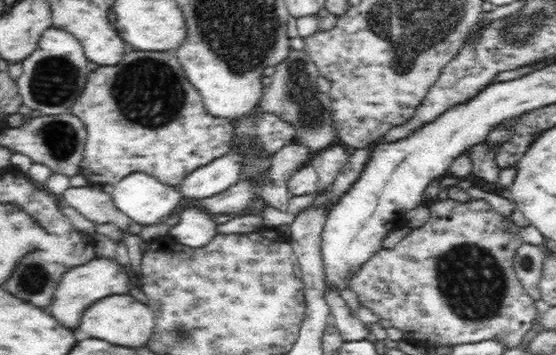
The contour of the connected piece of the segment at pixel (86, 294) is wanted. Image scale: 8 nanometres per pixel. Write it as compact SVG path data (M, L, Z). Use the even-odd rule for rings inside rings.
M94 256L90 262L86 262L82 266L75 266L74 269L68 270L62 275L48 310L62 326L76 330L80 326L80 318L88 306L92 306L108 296L129 294L130 284L132 284L129 276L130 274L124 271L114 258Z

